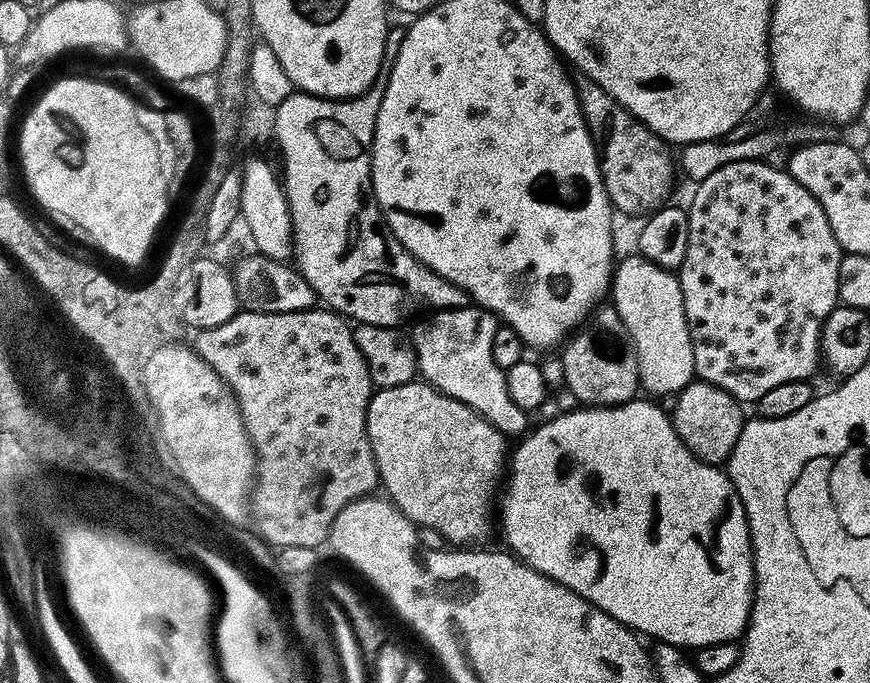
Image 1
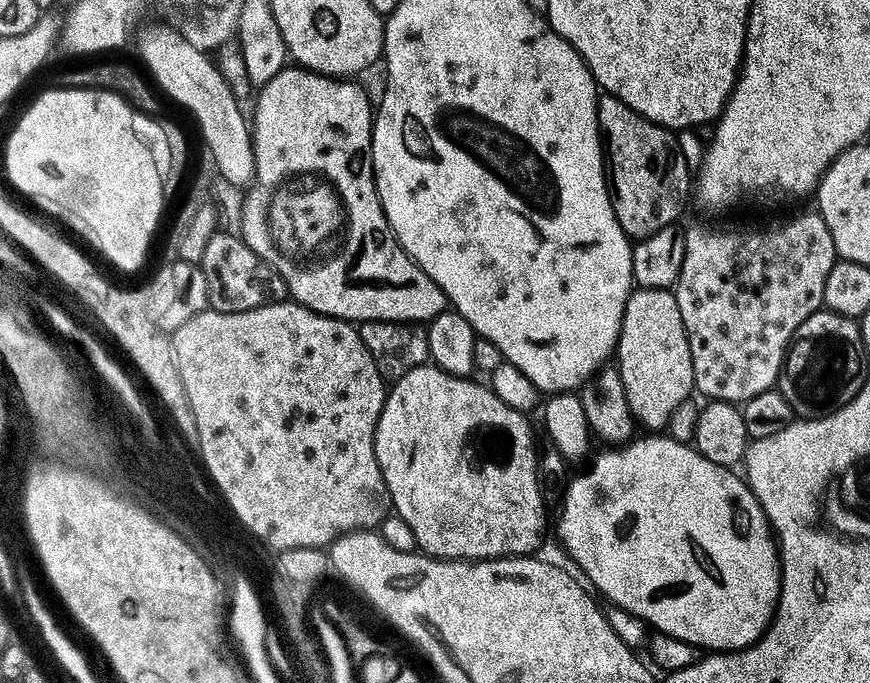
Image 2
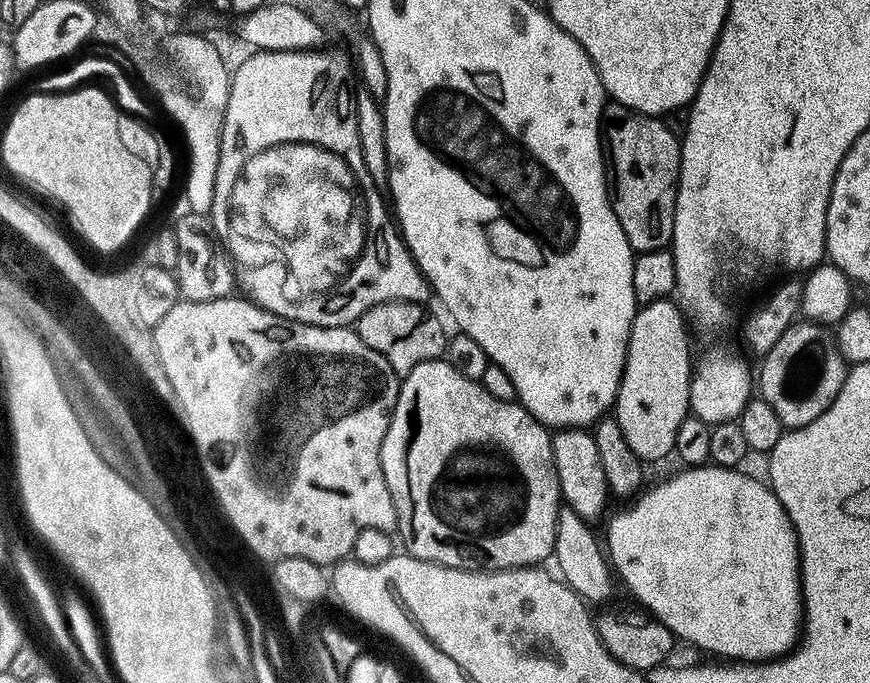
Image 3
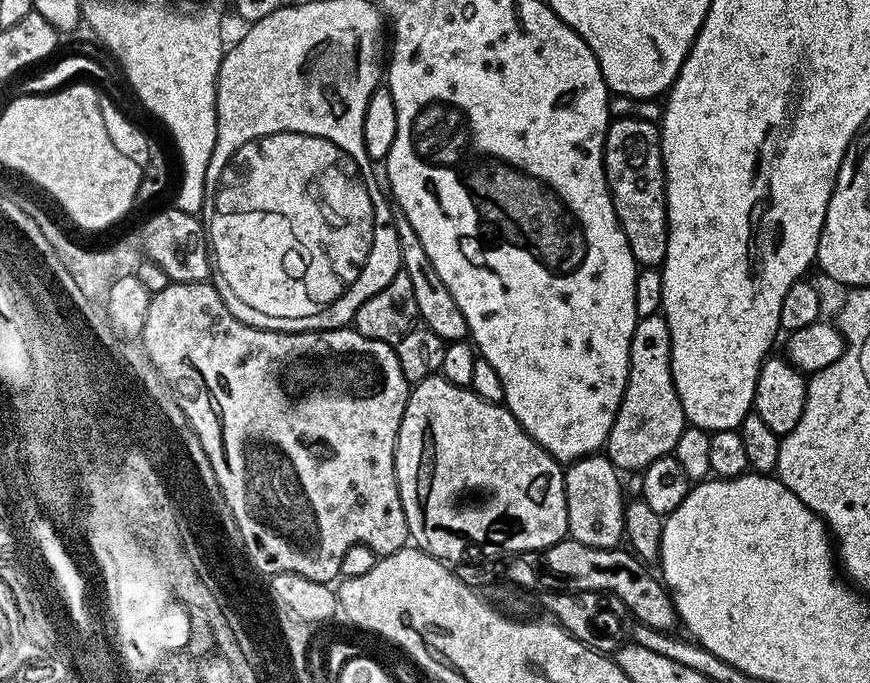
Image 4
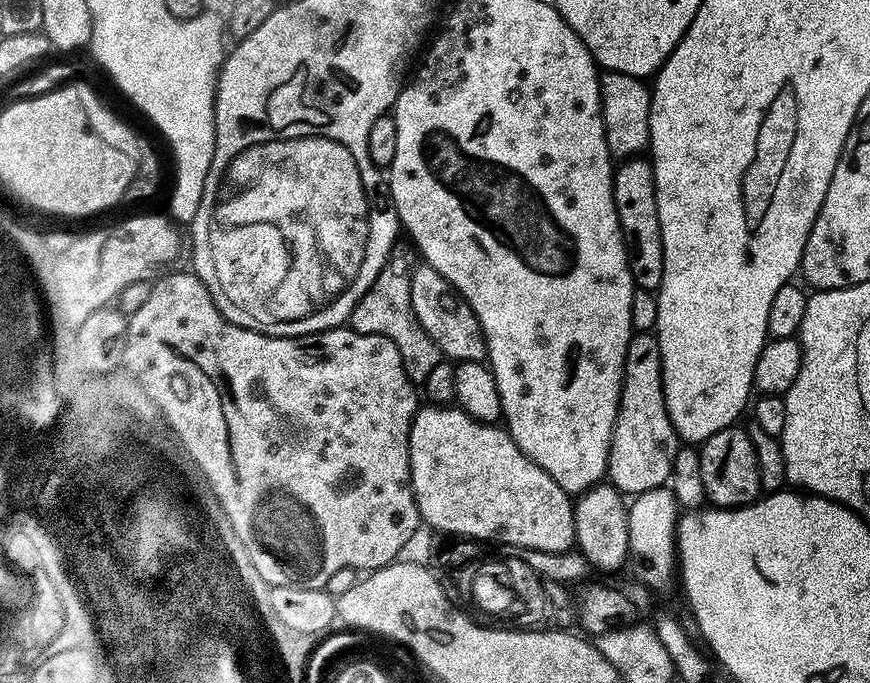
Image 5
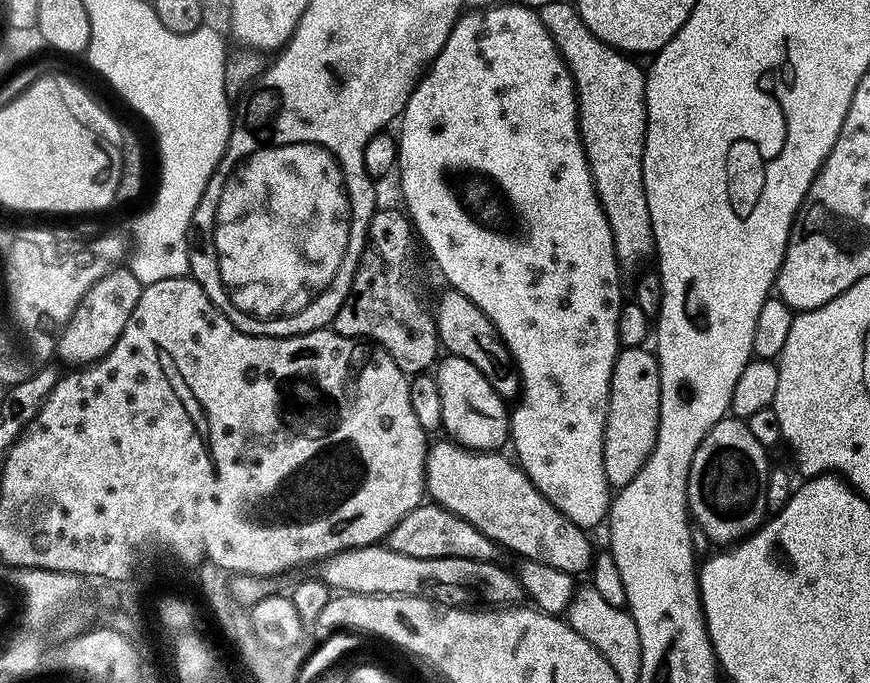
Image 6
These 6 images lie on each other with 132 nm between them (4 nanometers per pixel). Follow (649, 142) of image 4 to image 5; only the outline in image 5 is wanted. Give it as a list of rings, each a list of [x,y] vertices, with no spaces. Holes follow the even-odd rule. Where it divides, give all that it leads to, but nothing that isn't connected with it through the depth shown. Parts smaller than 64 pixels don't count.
[[[628,158],[615,169],[612,178],[612,197],[616,203],[616,214],[620,217],[620,230],[626,241],[628,268],[632,279],[644,288],[659,289],[664,273],[664,251],[658,226],[658,202],[652,177],[652,166],[647,159]]]

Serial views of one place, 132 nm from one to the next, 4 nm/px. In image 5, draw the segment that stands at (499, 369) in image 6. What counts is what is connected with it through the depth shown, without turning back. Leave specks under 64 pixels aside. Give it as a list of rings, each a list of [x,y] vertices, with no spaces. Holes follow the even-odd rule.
[[[421,266],[412,272],[410,298],[416,321],[437,349],[445,352],[452,362],[483,361],[486,356],[486,337],[476,313],[464,303],[463,299],[453,295],[450,281],[432,268]]]

